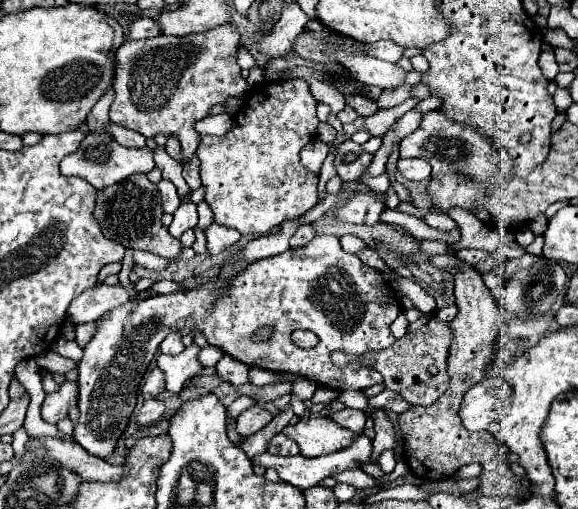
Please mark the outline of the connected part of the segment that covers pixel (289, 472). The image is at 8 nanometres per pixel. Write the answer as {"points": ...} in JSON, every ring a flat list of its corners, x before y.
{"points":[[360,436,360,440,356,440,356,444,352,444,352,448,344,448,344,452,334,452,332,456,322,456,320,460,308,460,300,454,296,456,280,456,280,454,270,454,270,452,264,452,264,456,256,456,256,460,252,460,252,464,260,464,264,468,274,468,280,476,280,480,300,488,300,490,306,490,306,488,312,488,316,484,320,484,324,478,328,476,334,476,342,470,350,470,350,468,358,468,360,464,370,464,370,456,372,456,372,442,368,436]]}

